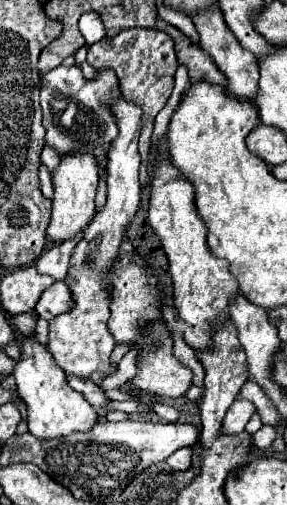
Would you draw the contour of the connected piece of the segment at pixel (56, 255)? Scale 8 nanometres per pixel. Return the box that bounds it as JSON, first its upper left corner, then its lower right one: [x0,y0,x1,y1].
[35,231,84,280]

